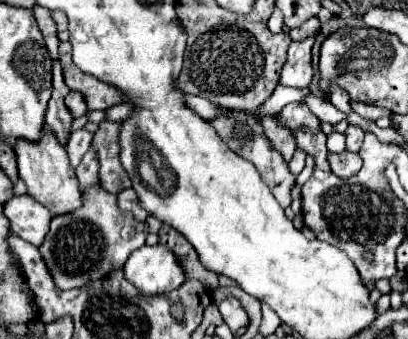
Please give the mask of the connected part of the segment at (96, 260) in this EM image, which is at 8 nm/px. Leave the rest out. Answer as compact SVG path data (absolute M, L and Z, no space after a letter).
M101 186L87 188L83 198L85 198L83 206L79 210L75 210L75 214L65 214L65 216L59 216L59 218L51 220L51 230L49 230L43 246L39 248L45 264L49 266L51 274L55 278L55 284L61 290L85 286L87 282L91 282L95 278L107 276L111 272L111 268L121 268L125 264L125 260L129 258L129 254L145 244L145 236L149 232L145 222L139 222L129 212L123 212L117 206L117 196L105 192Z

